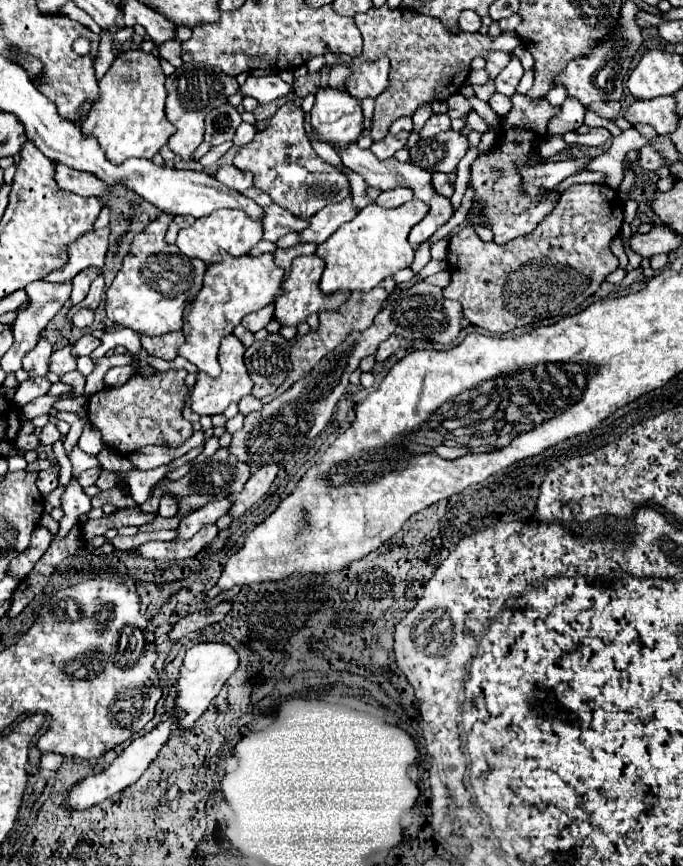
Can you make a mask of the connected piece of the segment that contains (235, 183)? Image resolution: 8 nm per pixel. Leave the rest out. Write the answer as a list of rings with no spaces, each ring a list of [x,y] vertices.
[[[219,166],[219,170],[215,172],[215,178],[225,184],[227,188],[233,188],[237,192],[243,192],[245,188],[253,186],[253,176],[251,172],[243,172],[235,166]]]

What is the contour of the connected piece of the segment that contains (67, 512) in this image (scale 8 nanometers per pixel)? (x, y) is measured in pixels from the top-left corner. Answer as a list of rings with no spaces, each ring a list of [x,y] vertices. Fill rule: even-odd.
[[[75,478],[65,488],[65,494],[61,496],[61,510],[63,510],[63,518],[59,520],[57,536],[65,538],[67,532],[73,528],[73,524],[79,520],[79,516],[91,510],[91,498],[83,492],[83,488],[77,484]]]

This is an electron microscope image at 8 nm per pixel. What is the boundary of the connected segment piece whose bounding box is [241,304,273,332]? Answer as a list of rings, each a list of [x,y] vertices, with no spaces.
[[[273,304],[261,308],[261,310],[255,312],[255,314],[247,314],[247,316],[241,320],[241,324],[243,324],[247,330],[257,332],[257,330],[265,328],[265,326],[271,322],[271,318],[273,318]]]

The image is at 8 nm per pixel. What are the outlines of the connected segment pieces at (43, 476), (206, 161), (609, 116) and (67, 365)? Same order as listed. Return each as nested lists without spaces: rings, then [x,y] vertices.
[[[54,461],[52,467],[48,470],[38,473],[36,485],[39,492],[46,497],[49,492],[52,492],[59,485],[59,465]]]
[[[225,142],[225,144],[221,144],[221,146],[213,146],[201,160],[199,160],[199,164],[203,166],[203,168],[209,168],[209,166],[213,166],[229,148],[233,146],[233,142]]]
[[[597,102],[591,104],[589,110],[605,120],[617,120],[621,114],[621,102]]]
[[[65,346],[61,350],[55,350],[53,356],[51,356],[51,364],[49,364],[49,370],[55,372],[57,376],[61,374],[67,374],[71,370],[75,370],[75,354],[71,350],[71,346]]]

